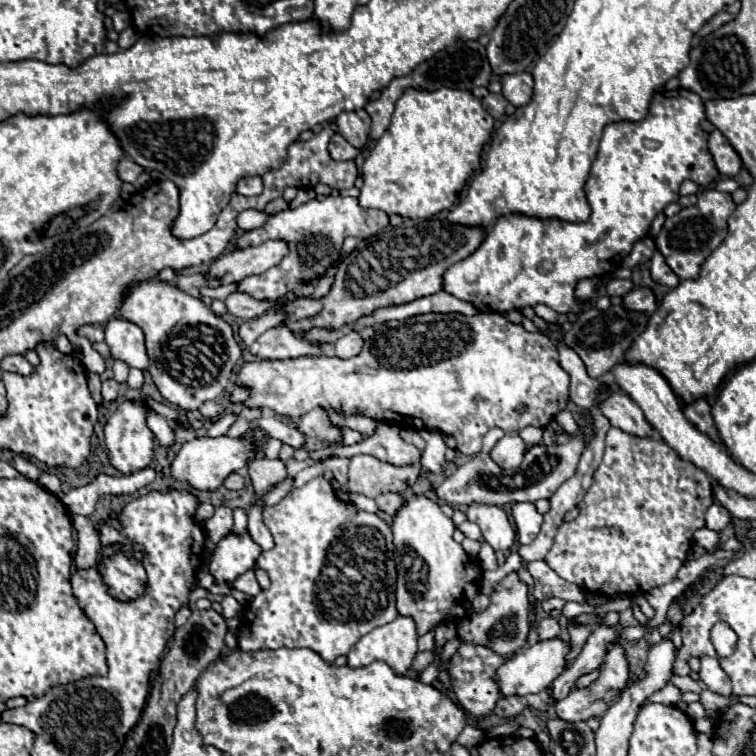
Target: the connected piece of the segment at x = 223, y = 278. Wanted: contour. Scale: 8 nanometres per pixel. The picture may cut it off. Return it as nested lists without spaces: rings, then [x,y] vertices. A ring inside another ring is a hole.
[[[265,241],[263,245],[251,249],[235,249],[233,253],[215,259],[209,265],[205,277],[215,277],[221,281],[221,285],[239,283],[245,277],[261,275],[267,269],[275,267],[285,255],[287,255],[285,241]]]

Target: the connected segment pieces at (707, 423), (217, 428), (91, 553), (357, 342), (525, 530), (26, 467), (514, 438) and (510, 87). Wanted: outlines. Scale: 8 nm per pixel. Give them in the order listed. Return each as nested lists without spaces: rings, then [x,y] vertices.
[[[697,399],[695,403],[687,405],[687,407],[683,409],[683,413],[685,413],[685,417],[695,425],[697,431],[705,433],[705,435],[707,435],[709,439],[713,439],[715,443],[721,443],[719,431],[715,429],[715,423],[713,423],[713,417],[711,417],[711,407],[709,407],[709,403],[707,403],[705,399]]]
[[[224,413],[219,420],[213,422],[212,428],[206,433],[209,437],[219,437],[225,435],[231,425],[237,420],[238,415],[234,413]]]
[[[81,515],[73,517],[73,527],[79,531],[75,567],[77,569],[91,569],[99,559],[99,549],[101,549],[99,533],[91,525],[91,521],[87,517],[81,517]]]
[[[349,331],[347,335],[343,335],[341,339],[337,339],[333,351],[335,351],[335,357],[341,357],[341,359],[351,359],[355,355],[359,355],[359,351],[363,349],[363,339],[357,331]]]
[[[515,503],[511,509],[513,521],[517,525],[517,539],[521,545],[531,543],[531,535],[539,533],[539,527],[543,523],[543,515],[537,513],[533,503]]]
[[[13,455],[11,465],[13,465],[21,475],[25,475],[27,479],[37,481],[37,477],[39,477],[39,469],[37,469],[27,457],[23,457],[23,455]]]
[[[505,435],[495,443],[489,455],[501,469],[515,469],[523,461],[525,451],[527,445],[519,435]]]
[[[515,73],[503,77],[503,97],[515,107],[523,107],[533,97],[533,77],[529,73]]]

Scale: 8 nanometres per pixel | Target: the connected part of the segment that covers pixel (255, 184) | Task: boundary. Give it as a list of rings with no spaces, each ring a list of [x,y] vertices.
[[[245,177],[243,181],[239,181],[237,185],[237,193],[239,195],[245,195],[245,197],[255,197],[255,195],[261,195],[263,191],[263,183],[259,177]]]

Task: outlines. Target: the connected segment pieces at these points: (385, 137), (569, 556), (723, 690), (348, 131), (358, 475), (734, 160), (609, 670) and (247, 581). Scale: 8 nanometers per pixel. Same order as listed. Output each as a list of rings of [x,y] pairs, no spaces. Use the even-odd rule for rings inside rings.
[[[407,89],[395,105],[389,129],[381,135],[363,163],[363,187],[359,205],[365,209],[379,209],[387,215],[401,215],[403,219],[429,219],[443,209],[449,209],[465,187],[471,173],[481,167],[481,151],[493,131],[493,117],[481,107],[469,91],[437,89],[435,93],[419,93]]]
[[[611,427],[605,441],[605,455],[593,475],[593,483],[581,503],[577,519],[563,523],[547,553],[547,565],[565,581],[587,589],[593,595],[613,597],[617,593],[641,595],[671,579],[685,563],[693,531],[705,525],[705,511],[713,503],[711,479],[699,467],[677,457],[677,453],[659,439],[641,439]]]
[[[707,655],[699,657],[699,661],[701,661],[701,669],[699,669],[701,681],[719,695],[731,695],[731,681],[727,673],[723,673],[721,665],[713,657],[707,657]]]
[[[361,109],[361,111],[351,111],[351,113],[341,113],[337,119],[337,131],[357,149],[361,149],[371,131],[371,117]]]
[[[355,455],[349,465],[349,485],[351,493],[363,493],[367,497],[377,497],[381,493],[403,493],[415,483],[421,469],[415,465],[393,467],[391,463],[381,463],[371,455]]]
[[[717,129],[709,135],[709,151],[711,151],[715,167],[721,175],[725,175],[725,177],[737,175],[737,171],[741,169],[741,159],[735,153],[735,149],[729,145],[729,141]]]
[[[613,645],[611,651],[607,653],[607,659],[603,663],[603,671],[599,675],[599,679],[587,687],[587,689],[573,689],[563,701],[555,703],[555,713],[559,719],[563,721],[587,721],[589,717],[601,717],[619,697],[619,689],[627,683],[627,677],[629,677],[629,665],[627,665],[627,659],[625,659],[625,651],[621,645]]]
[[[247,571],[247,573],[239,575],[239,577],[235,579],[233,587],[239,589],[239,591],[243,591],[243,593],[247,593],[247,595],[251,595],[251,597],[255,597],[255,595],[261,591],[261,587],[259,587],[253,571]]]

